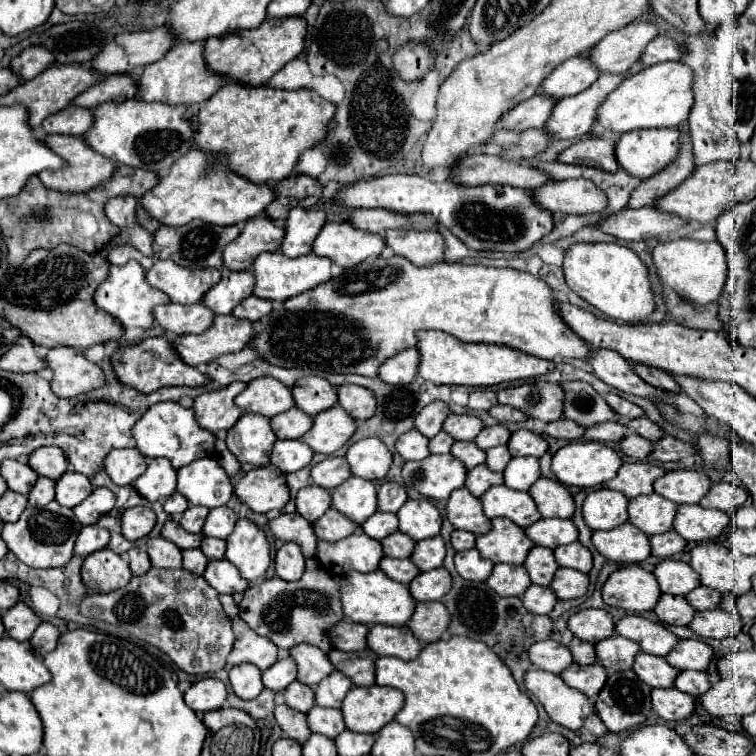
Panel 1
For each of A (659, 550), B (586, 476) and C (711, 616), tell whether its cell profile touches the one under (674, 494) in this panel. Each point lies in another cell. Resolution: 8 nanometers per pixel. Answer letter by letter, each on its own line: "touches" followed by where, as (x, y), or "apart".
A: apart
B: apart
C: apart

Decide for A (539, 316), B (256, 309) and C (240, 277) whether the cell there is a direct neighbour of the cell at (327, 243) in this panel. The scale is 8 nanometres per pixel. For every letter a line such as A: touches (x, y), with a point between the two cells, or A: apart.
A: touches (362, 262)
B: apart
C: apart

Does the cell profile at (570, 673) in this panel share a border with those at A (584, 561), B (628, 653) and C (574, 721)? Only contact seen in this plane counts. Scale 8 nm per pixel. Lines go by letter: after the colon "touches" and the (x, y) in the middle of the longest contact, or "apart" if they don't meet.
A: apart
B: touches (602, 666)
C: touches (575, 688)

